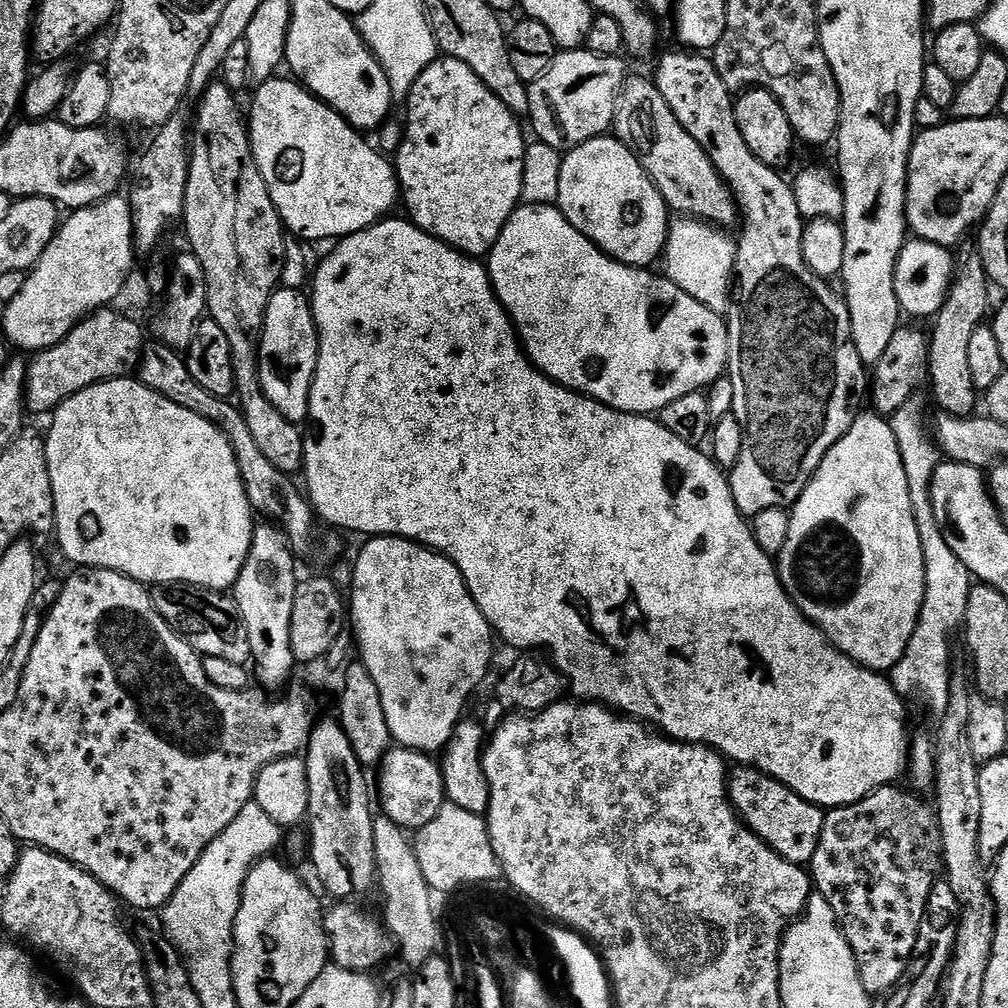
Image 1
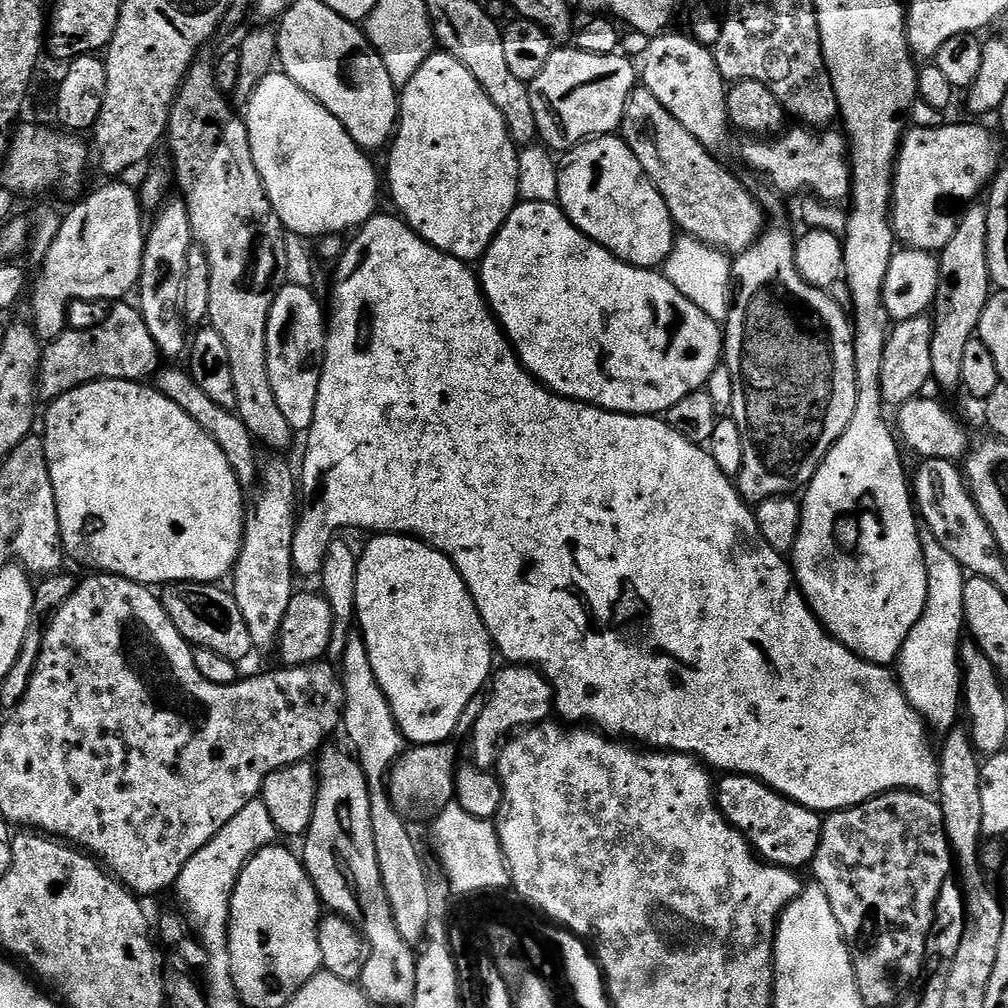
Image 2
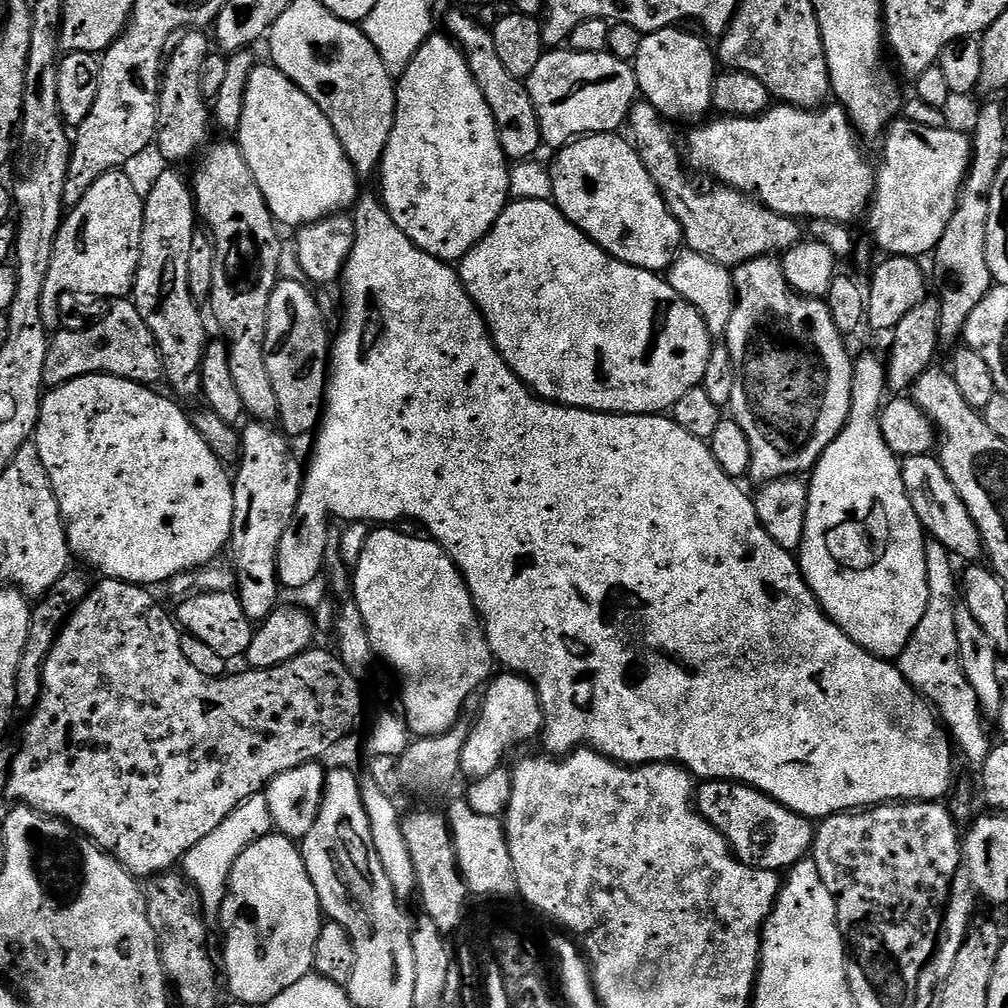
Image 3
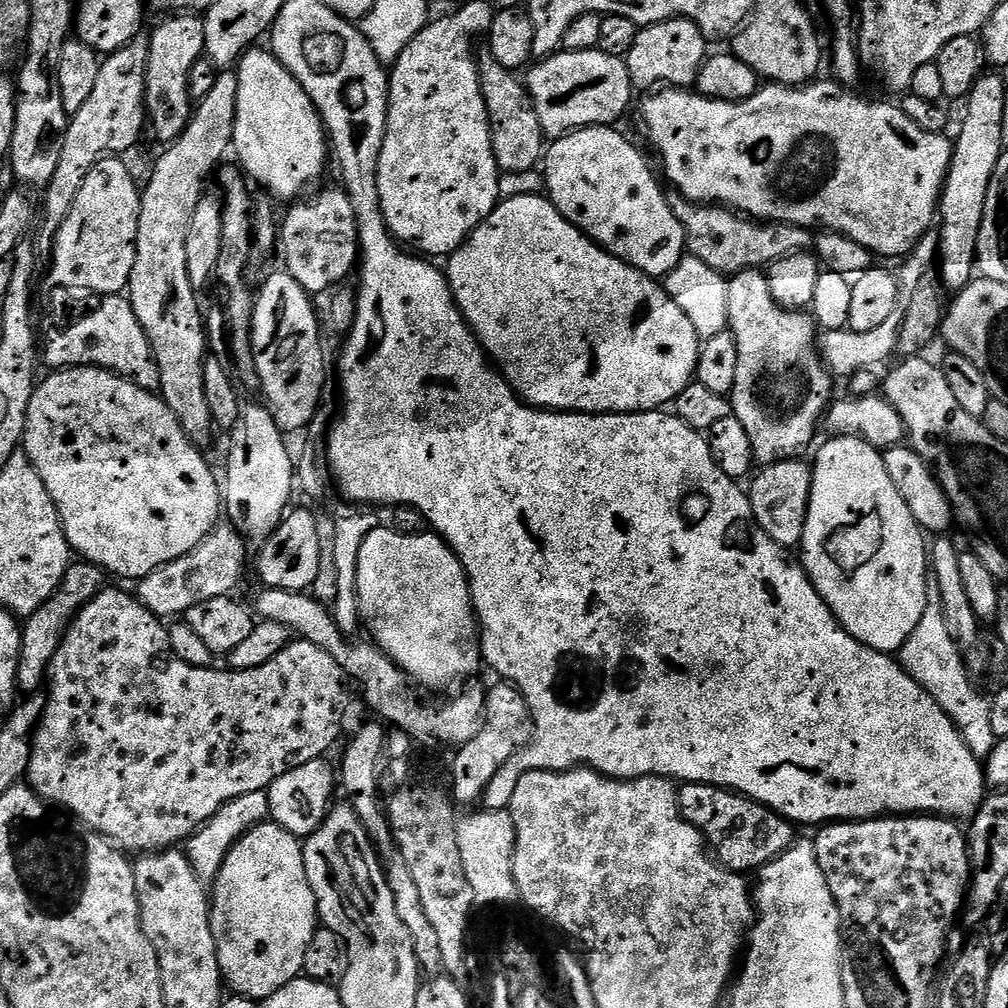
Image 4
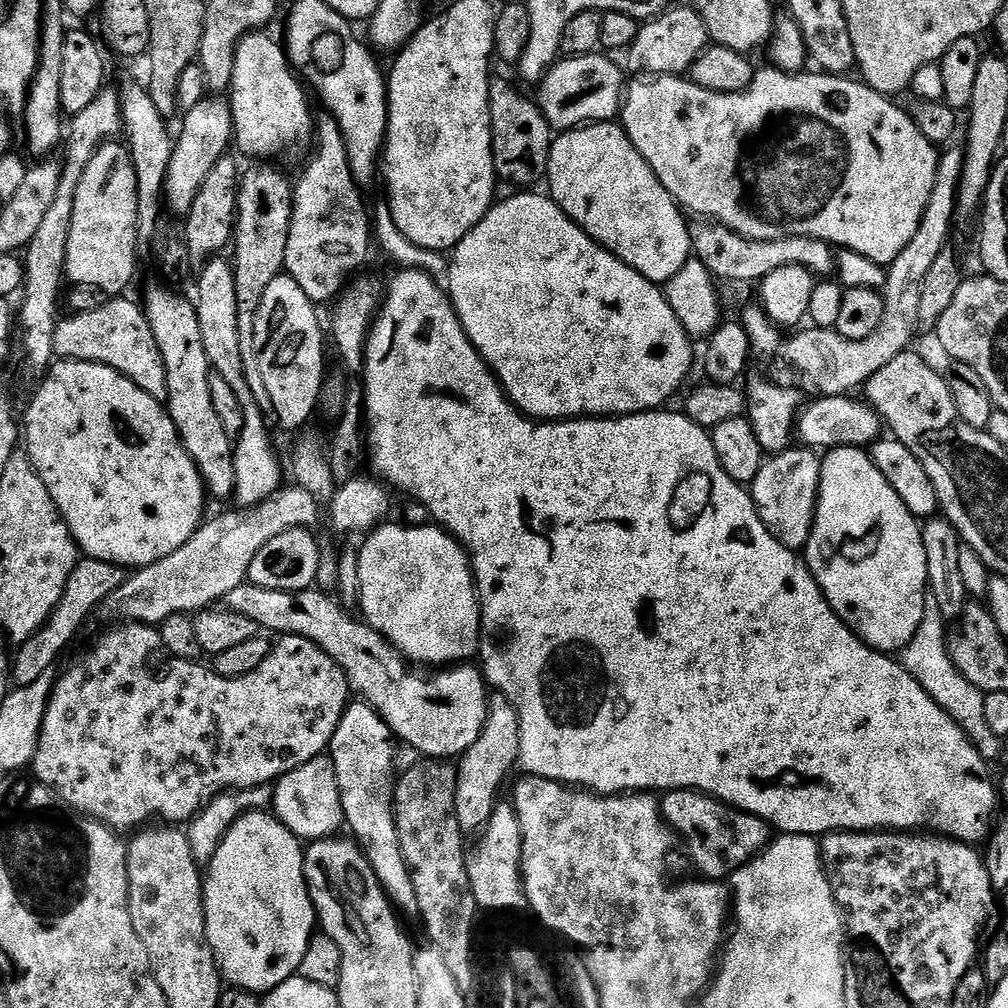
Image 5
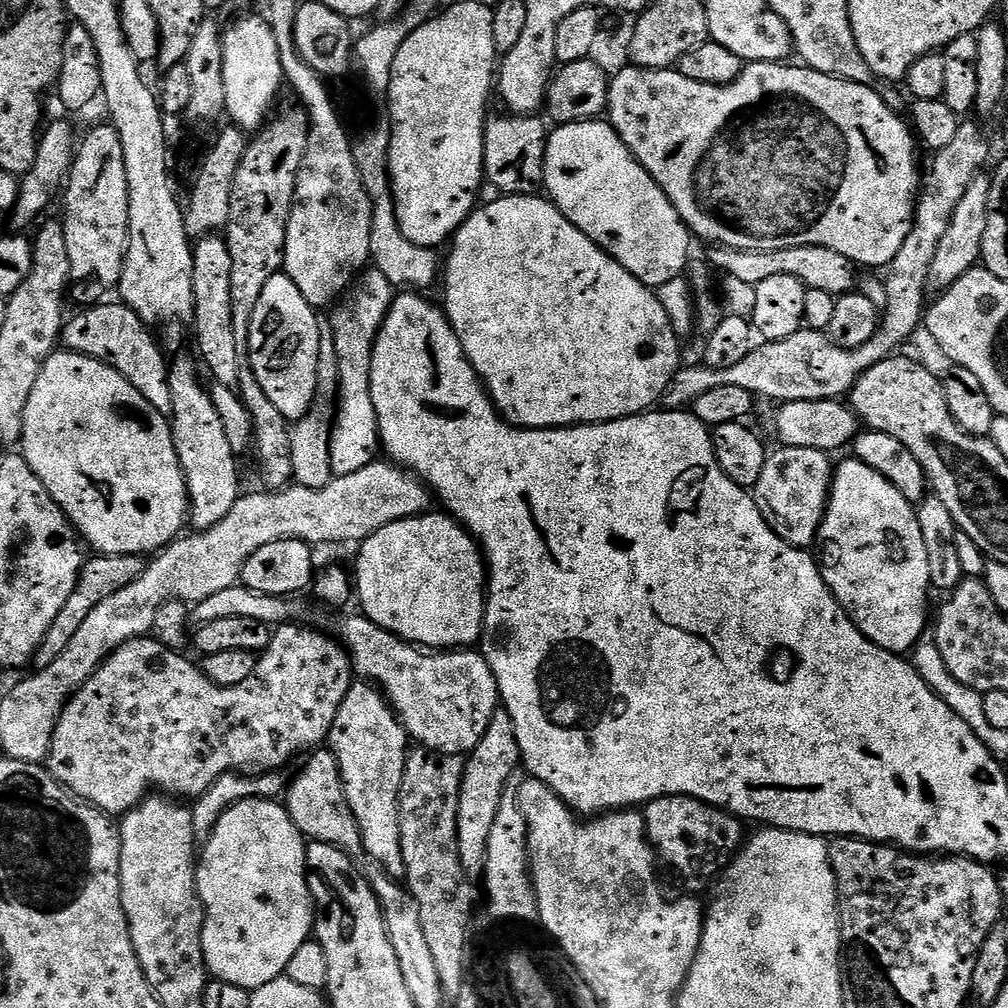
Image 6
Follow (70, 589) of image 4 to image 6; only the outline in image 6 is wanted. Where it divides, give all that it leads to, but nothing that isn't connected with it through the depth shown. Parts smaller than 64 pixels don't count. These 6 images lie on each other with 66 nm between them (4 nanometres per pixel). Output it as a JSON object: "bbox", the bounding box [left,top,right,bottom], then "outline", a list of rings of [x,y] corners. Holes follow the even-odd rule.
{"bbox":[31,555,146,672],"outline":[[[89,555],[84,561],[80,577],[74,586],[74,594],[70,594],[66,606],[62,606],[58,618],[54,618],[50,630],[46,630],[46,638],[42,638],[38,650],[32,655],[31,667],[38,672],[46,670],[46,666],[50,666],[50,662],[54,662],[54,658],[58,658],[58,654],[62,654],[62,650],[66,650],[70,638],[74,638],[74,634],[78,631],[78,626],[82,626],[82,622],[86,622],[86,614],[90,614],[90,610],[94,610],[94,606],[98,606],[98,602],[110,598],[110,594],[118,594],[118,590],[122,590],[122,586],[130,586],[130,582],[134,582],[144,573],[145,567],[146,560],[142,556]]]}

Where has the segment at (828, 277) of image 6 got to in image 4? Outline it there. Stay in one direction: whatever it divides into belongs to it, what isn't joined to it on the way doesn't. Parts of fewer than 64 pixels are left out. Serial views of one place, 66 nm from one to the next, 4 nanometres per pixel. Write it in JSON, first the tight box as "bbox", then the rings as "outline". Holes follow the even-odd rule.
{"bbox":[667,190,814,278],"outline":[[[675,190],[669,191],[667,198],[672,213],[684,228],[687,255],[706,262],[710,270],[725,278],[737,276],[740,272],[767,269],[776,260],[795,252],[809,251],[814,244],[813,233],[806,228],[757,222],[731,208],[687,200]]]}

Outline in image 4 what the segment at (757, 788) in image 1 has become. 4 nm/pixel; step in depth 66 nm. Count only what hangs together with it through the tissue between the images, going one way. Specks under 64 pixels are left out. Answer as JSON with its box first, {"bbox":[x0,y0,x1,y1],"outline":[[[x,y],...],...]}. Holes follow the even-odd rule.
{"bbox":[678,783,797,874],"outline":[[[681,783],[678,791],[680,793],[680,812],[686,818],[686,822],[693,824],[704,835],[716,859],[732,872],[749,874],[748,872],[753,871],[752,873],[755,873],[764,865],[769,864],[771,860],[778,859],[785,850],[792,847],[797,839],[797,829],[792,821],[785,816],[780,816],[757,800],[751,800],[748,796],[742,796],[727,788],[715,788],[713,784]]]}

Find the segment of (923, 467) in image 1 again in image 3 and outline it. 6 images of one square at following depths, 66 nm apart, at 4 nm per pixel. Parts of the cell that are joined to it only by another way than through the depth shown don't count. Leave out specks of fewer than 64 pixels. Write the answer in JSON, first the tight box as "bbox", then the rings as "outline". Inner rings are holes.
{"bbox":[898,539,994,770],"outline":[[[929,539],[924,549],[928,579],[926,614],[922,614],[922,622],[918,622],[914,634],[910,634],[910,642],[906,642],[902,654],[898,657],[898,667],[904,680],[910,682],[938,713],[959,755],[961,752],[976,770],[980,770],[983,769],[988,755],[992,753],[994,740],[988,737],[988,728],[984,725],[986,717],[980,709],[978,694],[974,694],[974,686],[966,682],[966,674],[958,658],[958,634],[954,630],[954,614],[958,603],[958,572],[952,569],[952,553],[943,548],[937,540]]]}

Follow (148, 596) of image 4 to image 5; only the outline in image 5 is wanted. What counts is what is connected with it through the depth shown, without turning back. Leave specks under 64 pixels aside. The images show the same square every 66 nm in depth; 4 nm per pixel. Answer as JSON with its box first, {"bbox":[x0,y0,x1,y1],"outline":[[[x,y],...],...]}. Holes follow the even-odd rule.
{"bbox":[102,486,322,626],"outline":[[[284,486],[271,499],[237,511],[224,512],[221,516],[214,517],[213,520],[212,517],[205,519],[204,523],[200,525],[200,529],[190,538],[190,542],[186,542],[186,546],[174,550],[174,554],[170,554],[150,566],[135,569],[125,579],[124,584],[118,586],[118,590],[114,590],[114,594],[110,594],[104,601],[102,612],[113,616],[113,621],[116,622],[135,622],[153,626],[158,626],[171,616],[203,612],[209,606],[223,601],[230,594],[230,590],[242,586],[247,581],[250,562],[254,562],[254,554],[258,554],[258,550],[262,550],[262,546],[266,546],[266,542],[278,538],[278,534],[291,528],[311,529],[312,523],[319,518],[322,508],[321,505],[316,504],[315,498],[311,497],[306,490],[297,486],[291,486],[291,488]]]}

